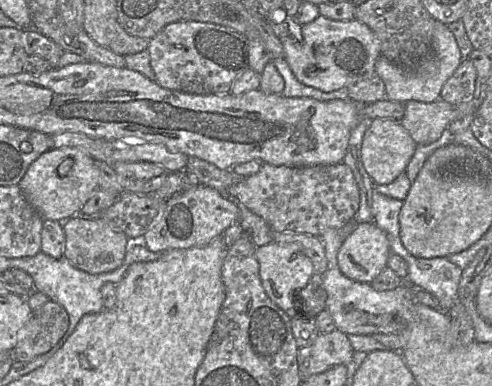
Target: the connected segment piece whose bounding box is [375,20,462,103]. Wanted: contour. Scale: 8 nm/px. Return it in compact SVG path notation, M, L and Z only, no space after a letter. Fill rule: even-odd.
M435 20L432 53L425 62L414 70L405 70L380 55L375 63L375 73L384 82L387 100L403 103L409 101L430 103L439 100L444 84L454 74L461 61L460 49L453 33L446 24Z

